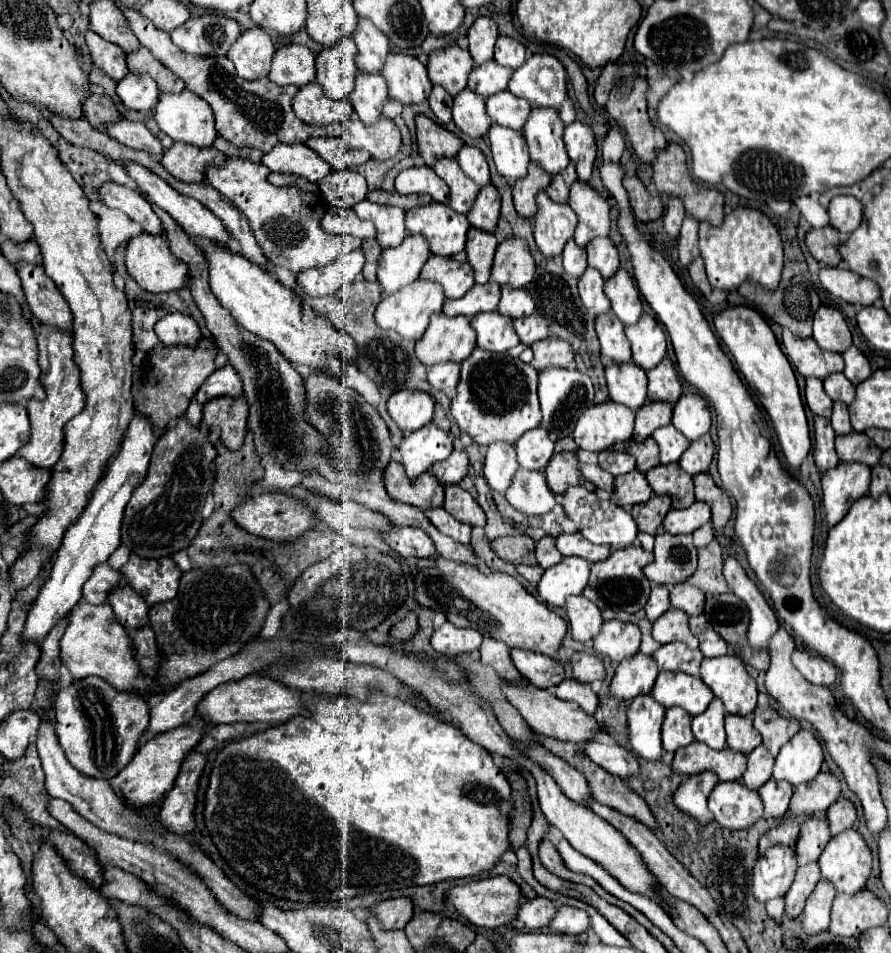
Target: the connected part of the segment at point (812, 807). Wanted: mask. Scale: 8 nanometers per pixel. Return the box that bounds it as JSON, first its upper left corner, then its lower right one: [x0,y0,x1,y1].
[789,772,841,816]

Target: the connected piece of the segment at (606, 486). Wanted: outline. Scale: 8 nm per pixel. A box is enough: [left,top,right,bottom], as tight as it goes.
[579,464,615,494]

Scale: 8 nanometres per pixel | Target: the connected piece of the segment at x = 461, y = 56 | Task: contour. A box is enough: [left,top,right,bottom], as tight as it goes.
[427,44,473,96]

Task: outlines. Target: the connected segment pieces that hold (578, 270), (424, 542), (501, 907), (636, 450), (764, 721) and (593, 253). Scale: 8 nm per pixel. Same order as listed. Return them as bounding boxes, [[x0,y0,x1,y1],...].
[[563,238,587,278],[381,526,435,558],[447,876,523,928],[627,438,659,472],[753,706,801,756],[587,238,619,278]]

